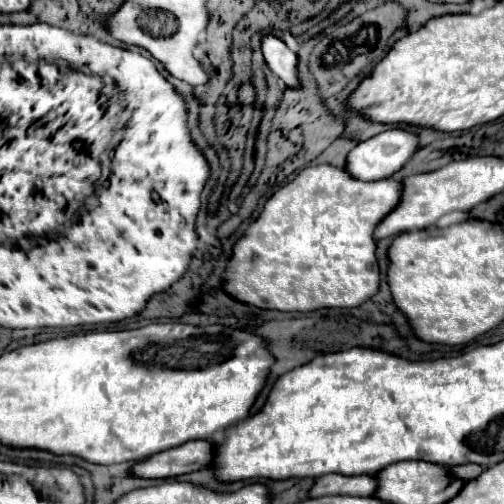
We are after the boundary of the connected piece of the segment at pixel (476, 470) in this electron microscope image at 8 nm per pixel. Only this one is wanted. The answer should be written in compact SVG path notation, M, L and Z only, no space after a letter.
M466 464L466 466L456 466L452 468L452 472L458 476L458 478L464 478L464 480L472 480L472 478L478 478L482 474L482 468L478 464Z

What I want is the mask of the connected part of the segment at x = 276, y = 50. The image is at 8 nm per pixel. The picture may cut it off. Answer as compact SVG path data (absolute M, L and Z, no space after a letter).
M266 36L262 40L262 52L268 62L272 74L282 78L286 86L300 88L300 70L298 70L298 56L278 38Z

